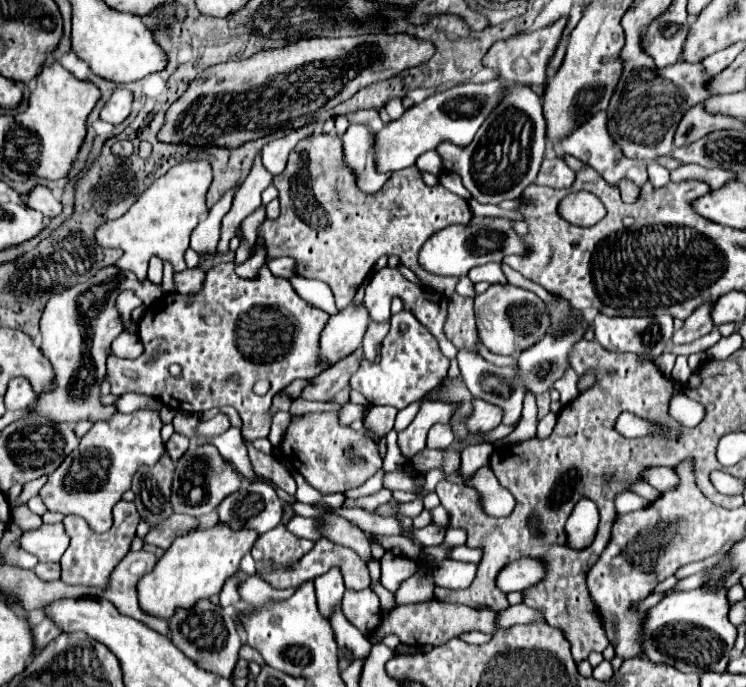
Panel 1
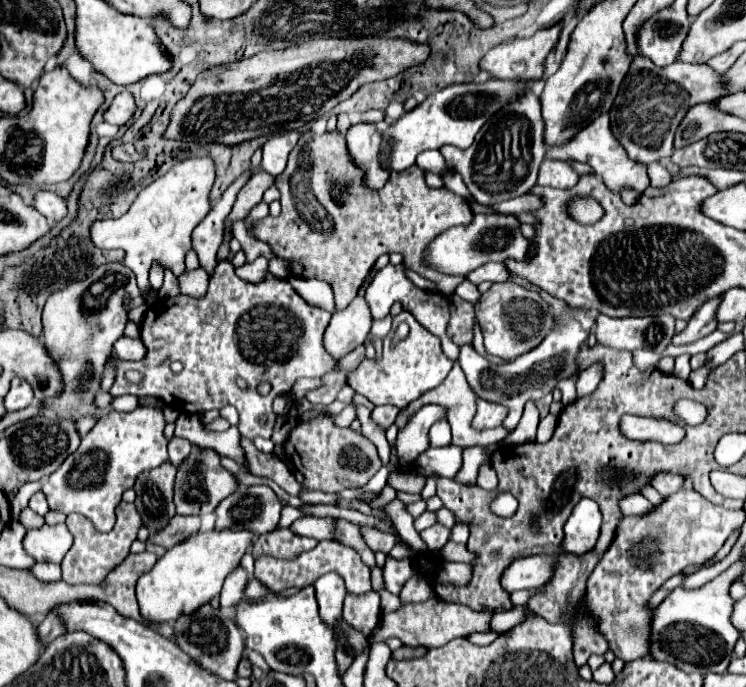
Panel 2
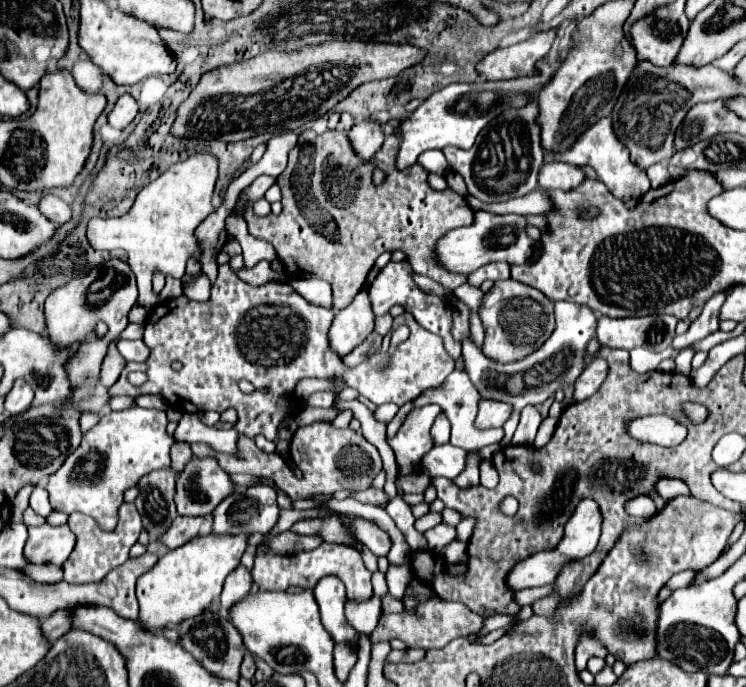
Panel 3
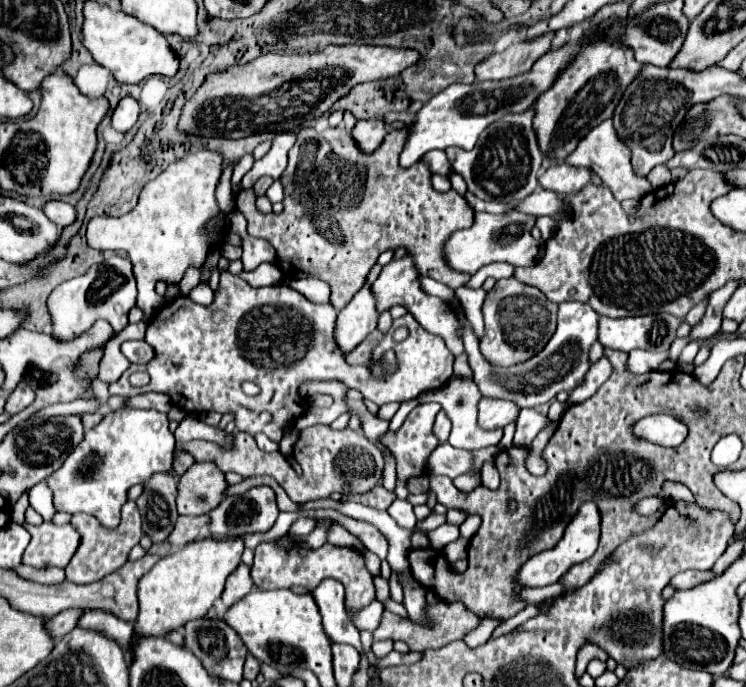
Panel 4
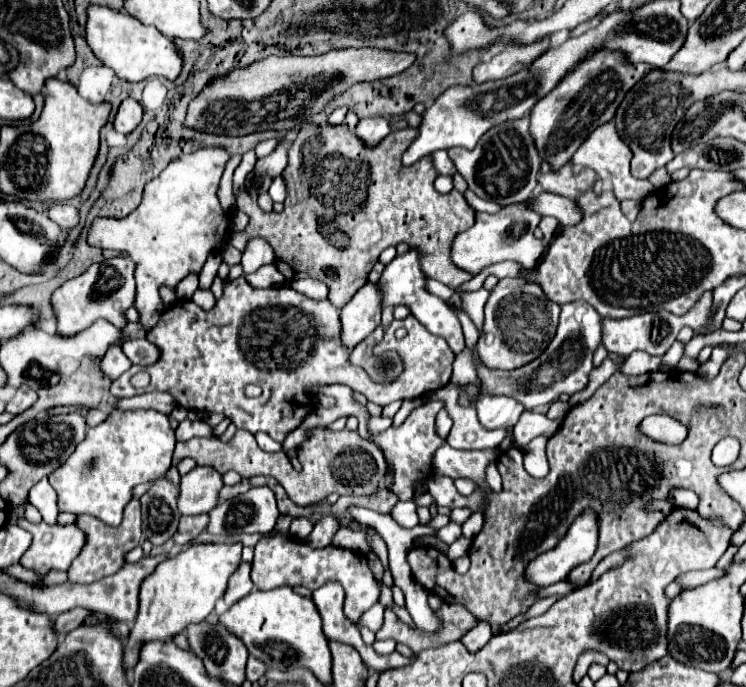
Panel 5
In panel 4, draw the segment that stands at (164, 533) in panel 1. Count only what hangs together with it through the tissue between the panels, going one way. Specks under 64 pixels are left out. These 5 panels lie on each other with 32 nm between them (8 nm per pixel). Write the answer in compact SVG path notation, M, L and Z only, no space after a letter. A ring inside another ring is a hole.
M204 514L204 516L180 516L178 522L176 522L176 528L174 528L174 532L172 532L172 536L168 538L170 544L172 544L174 548L182 548L182 546L186 546L188 542L196 540L200 528L202 528L206 522L210 522L210 518L208 518L206 514Z

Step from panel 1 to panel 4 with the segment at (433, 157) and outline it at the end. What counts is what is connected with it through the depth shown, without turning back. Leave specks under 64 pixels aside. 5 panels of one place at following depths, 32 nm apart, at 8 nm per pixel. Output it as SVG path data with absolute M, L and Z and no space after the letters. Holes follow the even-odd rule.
M432 150L426 156L422 156L424 162L428 162L428 166L436 172L436 174L450 174L452 172L452 164L446 160L444 150Z

